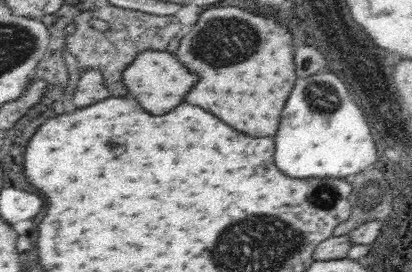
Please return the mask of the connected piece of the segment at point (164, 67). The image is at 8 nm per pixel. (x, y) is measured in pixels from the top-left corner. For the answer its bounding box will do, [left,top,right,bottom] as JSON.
[123,50,198,113]

